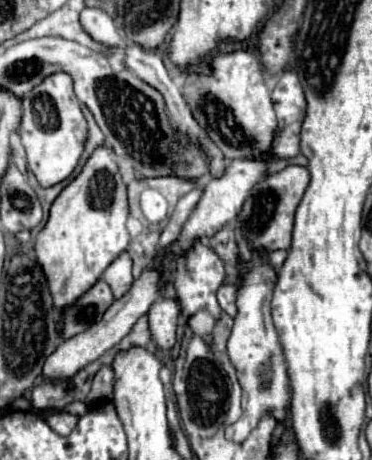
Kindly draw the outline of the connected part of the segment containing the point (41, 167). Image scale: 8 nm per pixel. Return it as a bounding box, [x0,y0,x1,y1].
[21,71,87,187]

